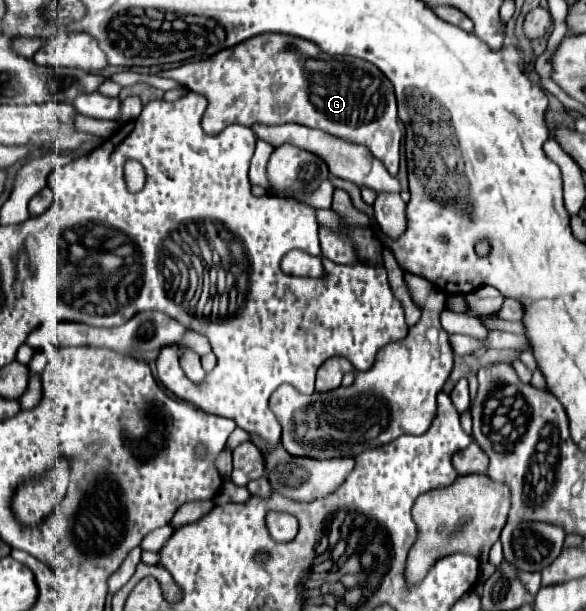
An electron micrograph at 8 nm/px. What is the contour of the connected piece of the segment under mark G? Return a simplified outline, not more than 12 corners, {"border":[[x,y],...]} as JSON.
{"border":[[265,33],[163,71],[235,121],[367,145],[397,175],[391,81]]}

